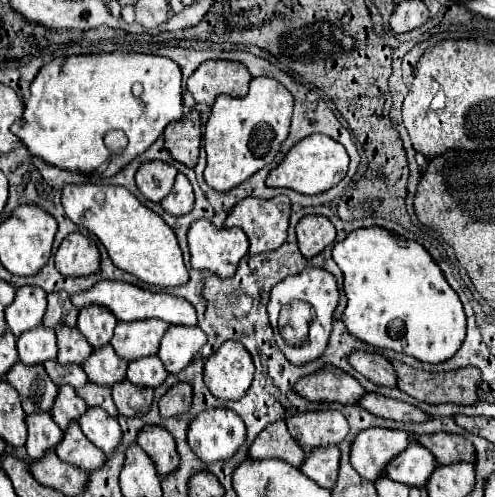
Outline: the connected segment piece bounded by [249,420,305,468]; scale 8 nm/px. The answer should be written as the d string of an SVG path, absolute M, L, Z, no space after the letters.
M277 420L265 430L259 432L259 436L249 446L251 458L281 458L289 462L295 468L301 468L301 462L305 460L305 450L291 438L287 432L285 420Z

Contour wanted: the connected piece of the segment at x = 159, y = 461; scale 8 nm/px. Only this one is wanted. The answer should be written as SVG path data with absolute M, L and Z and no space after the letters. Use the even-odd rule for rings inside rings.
M155 424L143 426L139 430L137 444L153 458L159 476L171 474L177 468L179 454L175 448L175 440L163 426L155 426Z

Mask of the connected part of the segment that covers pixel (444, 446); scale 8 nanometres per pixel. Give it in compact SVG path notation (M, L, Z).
M435 432L435 434L413 434L415 442L425 446L439 464L451 462L471 462L473 464L473 444L457 434Z

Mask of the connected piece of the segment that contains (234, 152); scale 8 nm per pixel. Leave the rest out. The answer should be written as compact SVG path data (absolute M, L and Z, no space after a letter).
M269 76L253 78L249 94L243 98L217 96L211 106L211 116L205 122L203 146L207 152L205 180L211 188L227 192L233 186L245 182L263 166L271 164L281 142L289 134L293 112L293 96L277 80Z

